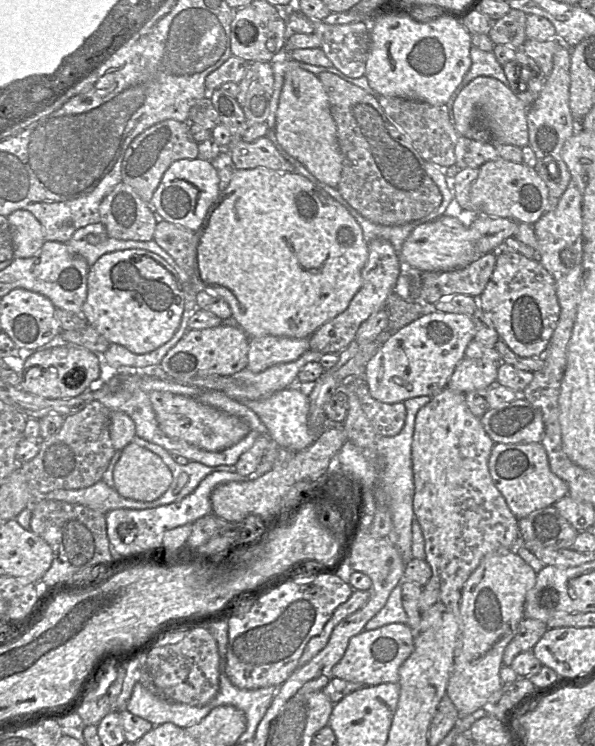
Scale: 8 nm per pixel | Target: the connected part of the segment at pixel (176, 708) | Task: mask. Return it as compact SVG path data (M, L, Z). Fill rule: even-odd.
M141 683L134 685L126 710L141 717L154 727L172 723L186 729L200 723L212 710L212 700L204 706L190 706L165 699L164 696L151 693Z

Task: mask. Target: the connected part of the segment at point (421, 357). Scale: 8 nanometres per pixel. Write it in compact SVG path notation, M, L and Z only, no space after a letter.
M430 310L402 327L378 348L364 369L364 380L370 395L383 403L403 402L419 396L433 397L447 387L456 366L465 357L467 345L475 338L475 325L471 316Z

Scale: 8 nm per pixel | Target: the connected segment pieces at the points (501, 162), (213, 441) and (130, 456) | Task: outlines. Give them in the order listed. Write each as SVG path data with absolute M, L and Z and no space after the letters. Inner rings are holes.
M499 158L485 162L470 189L473 211L491 217L503 217L516 222L534 224L546 211L549 192L534 167Z
M153 391L149 399L161 431L168 437L183 440L202 450L217 452L237 444L249 432L249 425L238 416L202 404L198 400L173 394Z
M129 443L121 450L114 466L113 481L120 496L152 502L169 488L172 474L159 456L136 443Z

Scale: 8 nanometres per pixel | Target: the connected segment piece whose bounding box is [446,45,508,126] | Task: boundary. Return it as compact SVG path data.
M472 45L470 48L471 67L464 76L461 83L455 89L446 103L448 114L452 124L455 126L453 104L459 93L476 77L487 76L500 80L504 85L508 85L508 80L504 74L503 66L500 65L493 52L482 51Z

